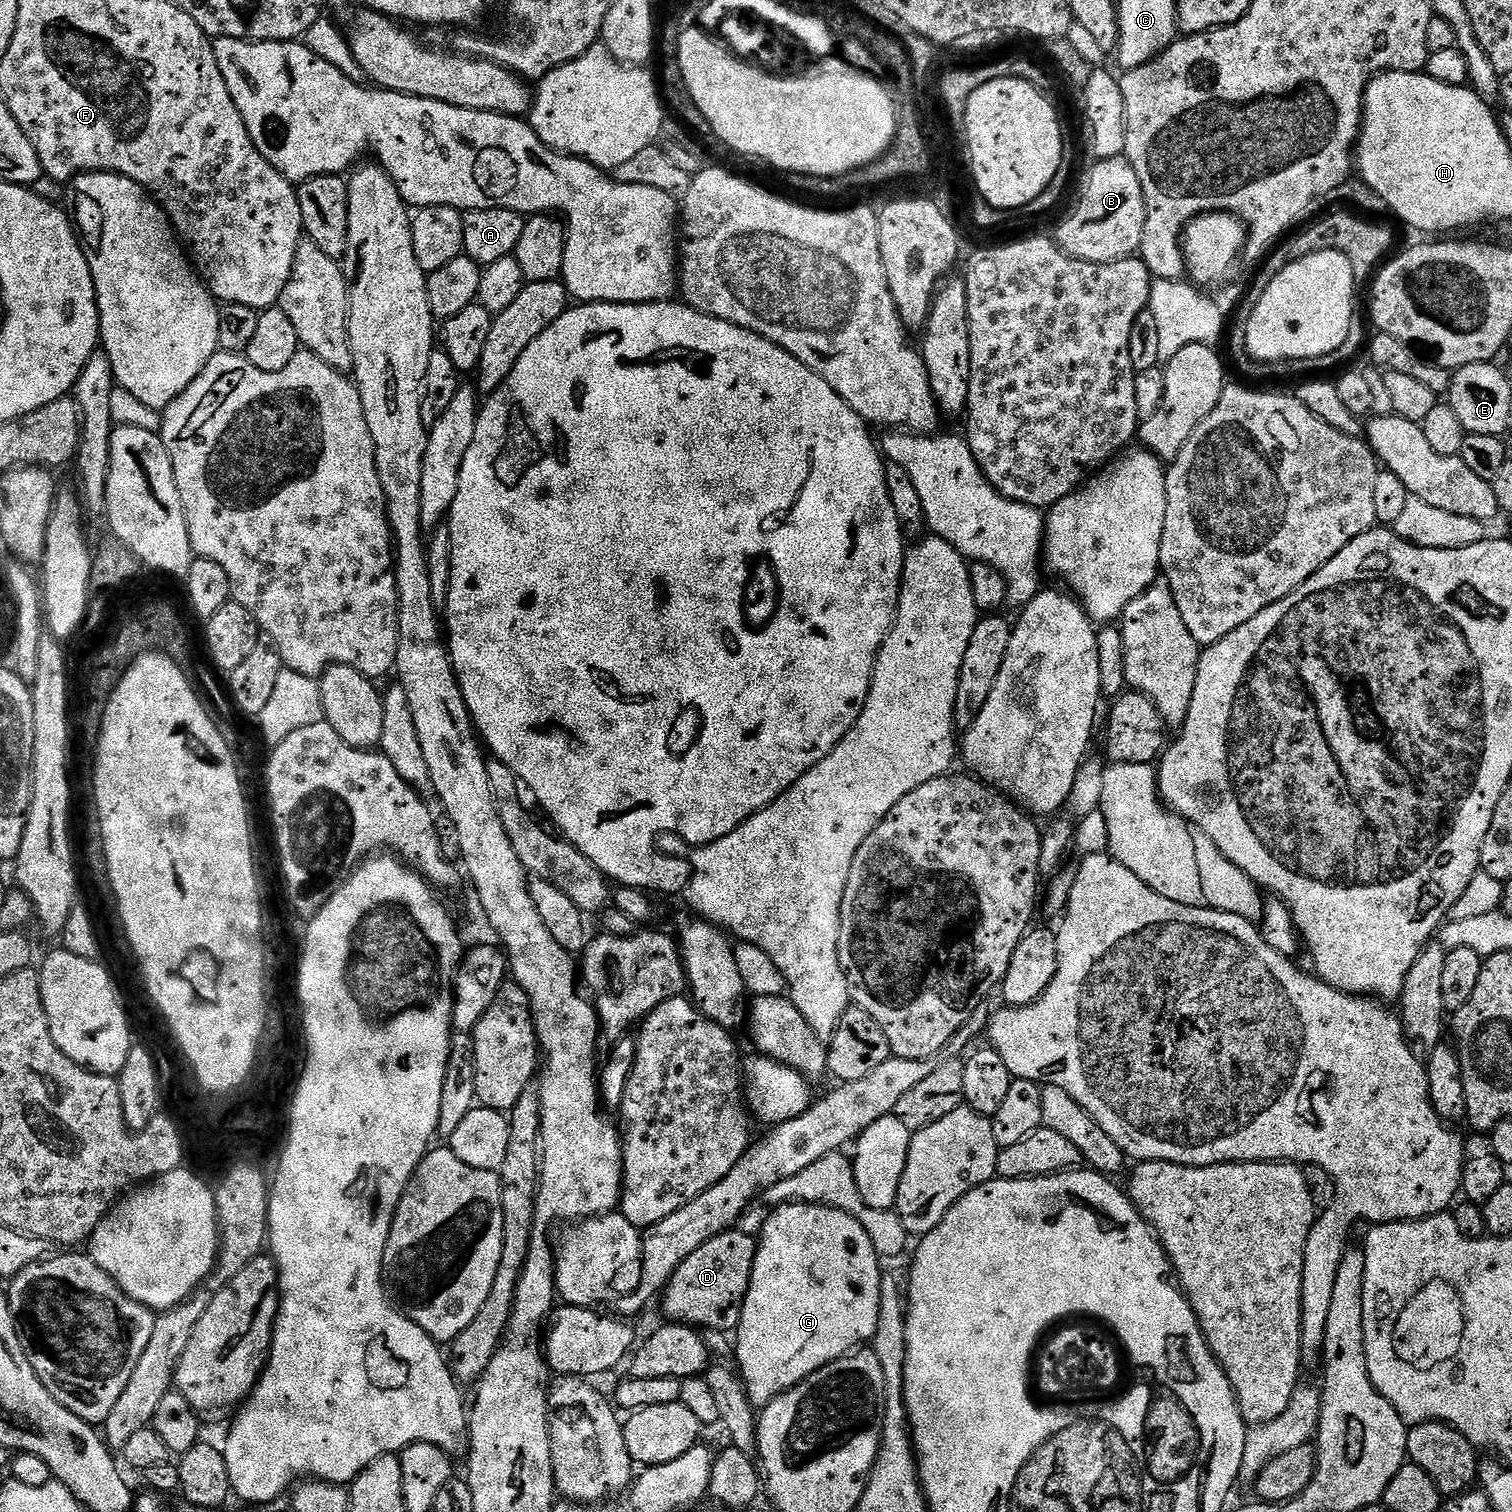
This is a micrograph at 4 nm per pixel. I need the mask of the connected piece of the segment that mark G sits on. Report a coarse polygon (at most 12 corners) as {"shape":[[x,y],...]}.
{"shape":[[789,1202],[764,1224],[734,1332],[753,1405],[875,1341],[859,1221]]}

